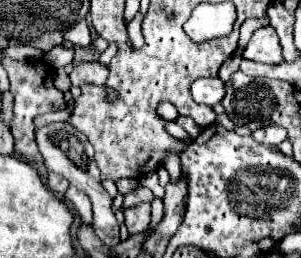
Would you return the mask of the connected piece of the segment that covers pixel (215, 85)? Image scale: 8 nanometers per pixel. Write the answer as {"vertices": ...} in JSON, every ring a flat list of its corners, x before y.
{"vertices":[[197,78,191,84,191,94,197,104,215,106,217,102,221,102,223,92,225,92,225,86,219,78]]}

